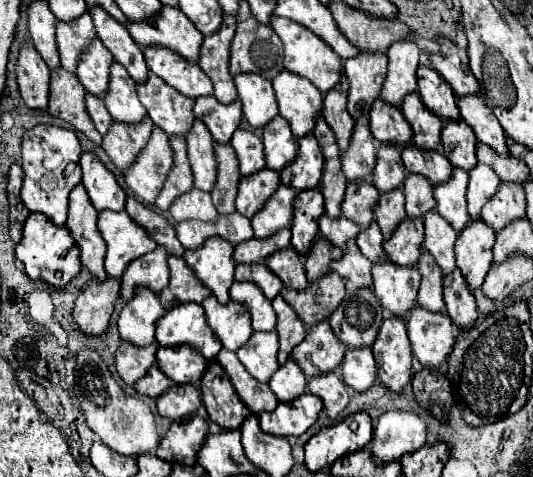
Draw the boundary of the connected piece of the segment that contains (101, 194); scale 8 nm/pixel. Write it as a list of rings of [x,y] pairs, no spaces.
[[[82,152],[80,168],[82,168],[82,184],[90,196],[92,206],[98,212],[102,210],[122,212],[126,194],[118,186],[114,174],[90,152]]]

